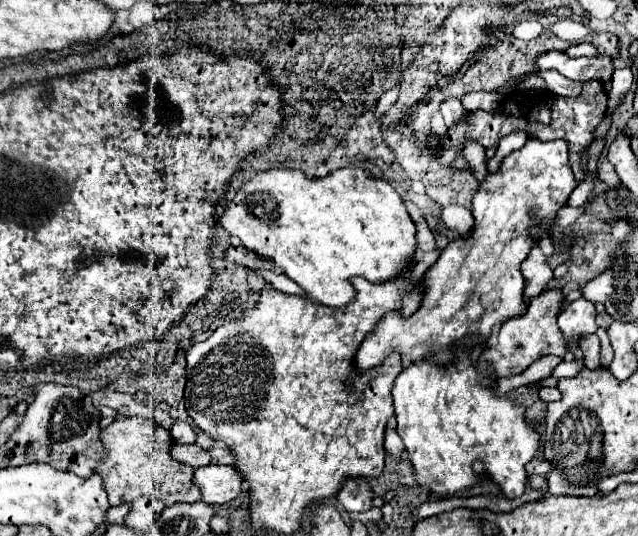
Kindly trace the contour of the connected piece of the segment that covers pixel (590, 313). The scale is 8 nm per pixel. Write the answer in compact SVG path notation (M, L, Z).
M583 297L569 303L567 309L561 311L561 315L557 317L557 323L559 323L559 329L565 337L565 343L567 343L567 349L573 351L575 359L581 359L583 353L577 345L573 345L575 337L583 335L583 333L595 333L597 325L595 325L595 305L585 301Z

